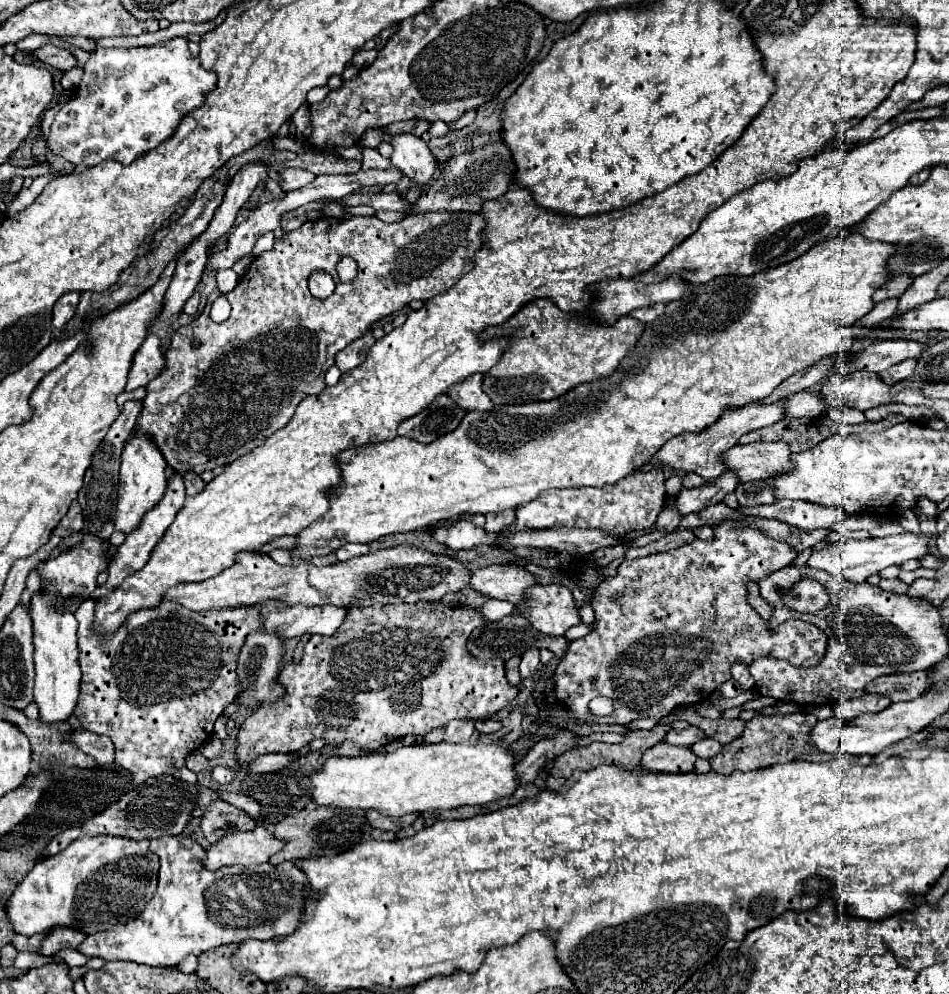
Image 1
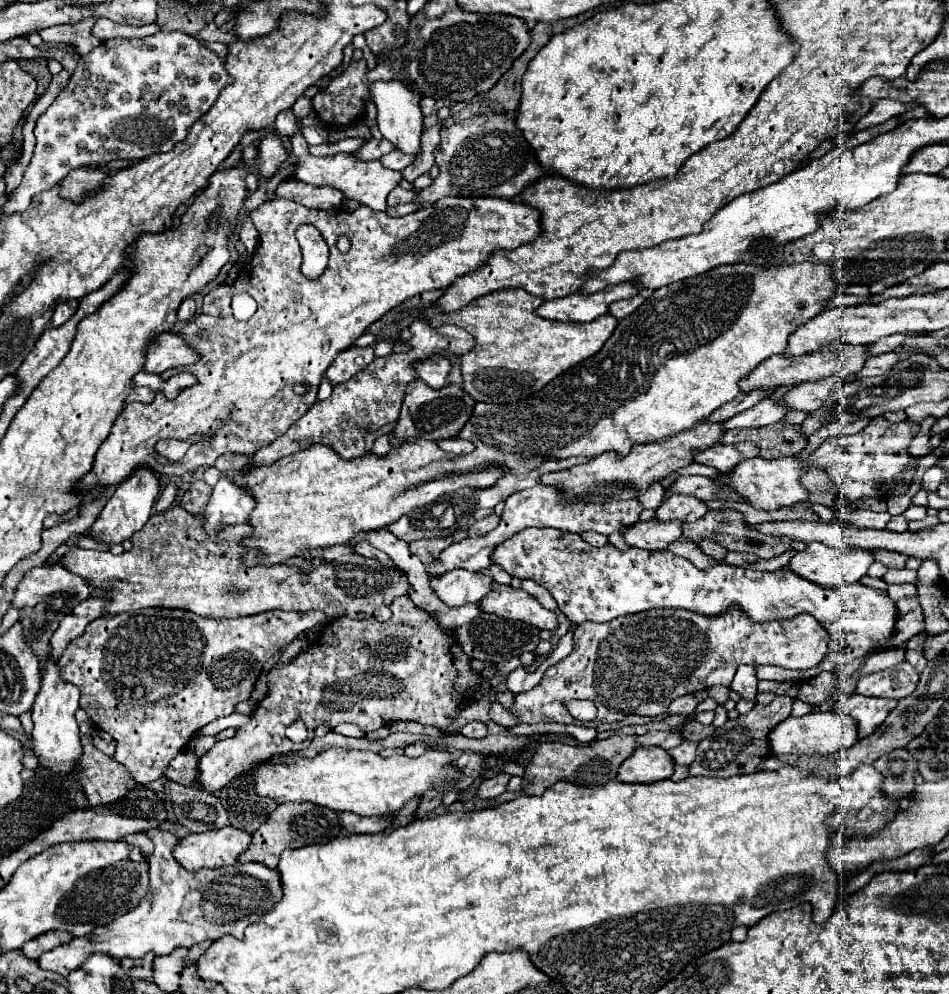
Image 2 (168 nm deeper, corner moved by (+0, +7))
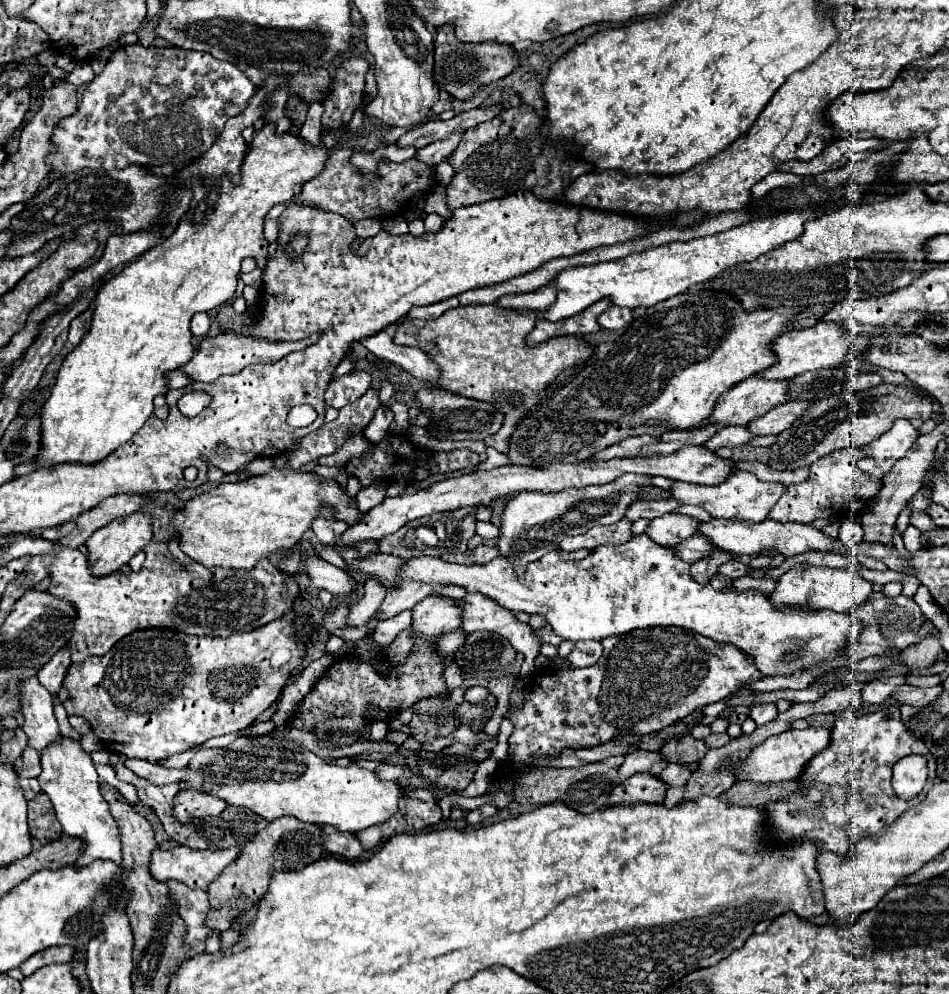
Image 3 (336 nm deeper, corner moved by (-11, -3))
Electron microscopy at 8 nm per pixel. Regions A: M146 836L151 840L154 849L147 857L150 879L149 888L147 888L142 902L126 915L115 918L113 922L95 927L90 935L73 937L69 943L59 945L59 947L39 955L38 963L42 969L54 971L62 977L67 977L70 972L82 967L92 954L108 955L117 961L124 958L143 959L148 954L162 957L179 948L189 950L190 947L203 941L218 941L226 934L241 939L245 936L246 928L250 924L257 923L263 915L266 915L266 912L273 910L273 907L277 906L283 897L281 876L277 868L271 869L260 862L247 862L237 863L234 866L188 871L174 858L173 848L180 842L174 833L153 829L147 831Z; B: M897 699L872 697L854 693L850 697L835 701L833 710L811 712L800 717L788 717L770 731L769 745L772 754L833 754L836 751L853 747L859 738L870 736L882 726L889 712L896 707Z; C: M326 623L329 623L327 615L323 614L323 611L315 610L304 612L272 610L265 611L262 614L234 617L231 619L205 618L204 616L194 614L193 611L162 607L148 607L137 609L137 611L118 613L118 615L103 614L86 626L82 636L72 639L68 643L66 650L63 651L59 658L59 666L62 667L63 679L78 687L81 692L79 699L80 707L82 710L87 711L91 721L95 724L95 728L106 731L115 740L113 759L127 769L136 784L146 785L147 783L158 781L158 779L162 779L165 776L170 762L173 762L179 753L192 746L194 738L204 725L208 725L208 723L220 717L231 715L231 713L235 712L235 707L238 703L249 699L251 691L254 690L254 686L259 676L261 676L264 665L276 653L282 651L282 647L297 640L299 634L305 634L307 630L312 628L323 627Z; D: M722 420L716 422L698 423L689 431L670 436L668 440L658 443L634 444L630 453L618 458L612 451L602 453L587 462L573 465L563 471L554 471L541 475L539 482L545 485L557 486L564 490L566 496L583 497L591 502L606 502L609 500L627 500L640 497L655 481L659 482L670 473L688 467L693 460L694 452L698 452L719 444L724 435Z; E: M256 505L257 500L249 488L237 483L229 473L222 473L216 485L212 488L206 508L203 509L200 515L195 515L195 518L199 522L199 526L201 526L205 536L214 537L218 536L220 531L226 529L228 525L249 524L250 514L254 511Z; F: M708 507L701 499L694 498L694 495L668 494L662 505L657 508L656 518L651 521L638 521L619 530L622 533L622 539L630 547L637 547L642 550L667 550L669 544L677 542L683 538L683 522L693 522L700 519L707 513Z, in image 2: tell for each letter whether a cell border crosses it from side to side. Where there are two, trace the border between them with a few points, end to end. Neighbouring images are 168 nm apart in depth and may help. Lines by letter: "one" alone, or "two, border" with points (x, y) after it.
A: one
B: two, border (833, 710), (840, 714), (849, 715), (854, 719), (857, 724), (859, 737)
C: one
D: one
E: one
F: two, border (655, 519), (658, 521), (668, 521), (671, 518), (678, 518), (683, 521)

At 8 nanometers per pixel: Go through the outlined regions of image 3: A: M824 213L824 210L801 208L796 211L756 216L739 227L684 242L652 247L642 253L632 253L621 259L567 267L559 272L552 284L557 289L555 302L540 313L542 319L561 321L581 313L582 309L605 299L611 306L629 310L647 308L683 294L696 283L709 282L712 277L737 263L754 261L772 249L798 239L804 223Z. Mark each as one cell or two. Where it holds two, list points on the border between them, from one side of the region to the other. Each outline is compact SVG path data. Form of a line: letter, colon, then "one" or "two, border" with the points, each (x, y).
A: one

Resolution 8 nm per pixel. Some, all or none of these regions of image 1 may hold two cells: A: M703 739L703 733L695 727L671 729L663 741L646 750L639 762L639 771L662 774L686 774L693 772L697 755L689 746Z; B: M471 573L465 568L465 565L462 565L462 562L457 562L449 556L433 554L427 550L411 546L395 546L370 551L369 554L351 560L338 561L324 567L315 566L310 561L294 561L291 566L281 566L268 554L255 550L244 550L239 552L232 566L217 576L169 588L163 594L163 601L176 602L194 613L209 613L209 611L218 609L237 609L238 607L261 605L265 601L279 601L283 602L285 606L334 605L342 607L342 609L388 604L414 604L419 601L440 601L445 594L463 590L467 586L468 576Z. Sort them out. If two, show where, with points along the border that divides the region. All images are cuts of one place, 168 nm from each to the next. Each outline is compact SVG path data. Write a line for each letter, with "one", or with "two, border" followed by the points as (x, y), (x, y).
A: two, border (663, 741), (676, 745), (688, 747)
B: one

